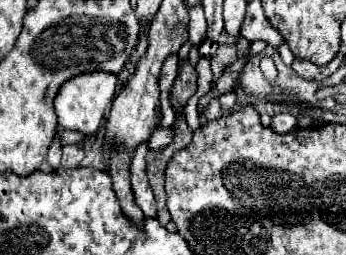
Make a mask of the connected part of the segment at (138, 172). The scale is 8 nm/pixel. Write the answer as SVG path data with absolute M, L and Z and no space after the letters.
M145 141L143 145L139 145L135 149L129 173L131 173L131 189L135 195L135 203L143 209L145 217L157 217L157 205L155 205L155 197L149 185L149 179L145 175L145 155L149 151L149 143Z

